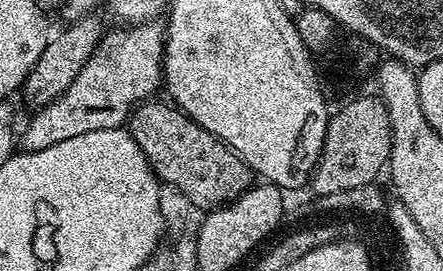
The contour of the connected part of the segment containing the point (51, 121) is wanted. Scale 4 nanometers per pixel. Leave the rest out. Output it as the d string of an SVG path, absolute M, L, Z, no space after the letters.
M121 30L117 32L106 31L101 38L97 48L92 52L91 58L87 60L86 66L80 70L75 81L55 102L48 104L46 108L36 109L29 120L29 129L25 137L20 137L19 144L26 152L38 152L47 150L47 146L55 146L59 142L65 142L70 138L77 138L82 134L89 134L94 130L117 129L127 121L130 113L140 103L150 99L157 88L163 82L164 77L164 35L145 34L137 30L135 34L127 34Z

